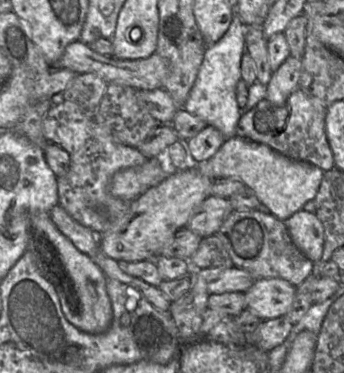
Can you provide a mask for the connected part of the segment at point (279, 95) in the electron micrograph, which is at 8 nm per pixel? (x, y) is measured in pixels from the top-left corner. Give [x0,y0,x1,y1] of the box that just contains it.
[265,55,301,105]

